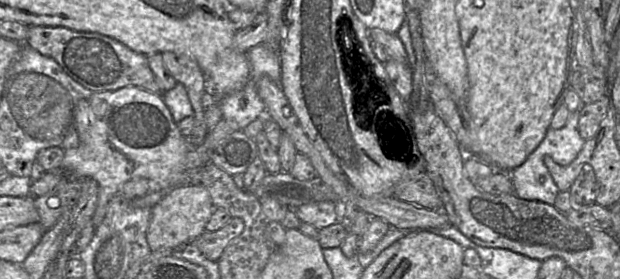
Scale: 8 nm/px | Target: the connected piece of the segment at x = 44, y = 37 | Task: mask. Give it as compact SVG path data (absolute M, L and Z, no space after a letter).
M29 26L27 45L54 59L73 80L92 92L113 91L127 86L144 88L163 96L148 64L148 56L137 53L110 37L66 27Z

